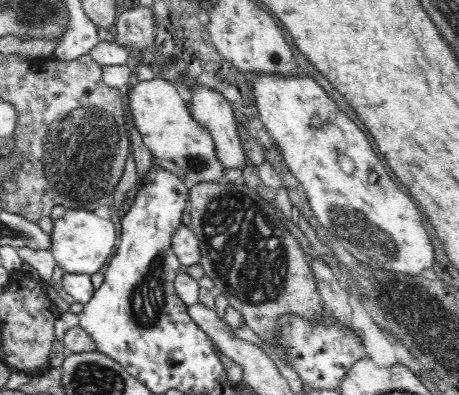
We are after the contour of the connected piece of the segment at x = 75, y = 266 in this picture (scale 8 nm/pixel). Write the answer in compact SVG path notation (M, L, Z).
M66 209L61 218L53 221L50 238L50 252L56 265L69 274L95 274L109 264L117 250L117 232L111 219L101 218L90 210Z

